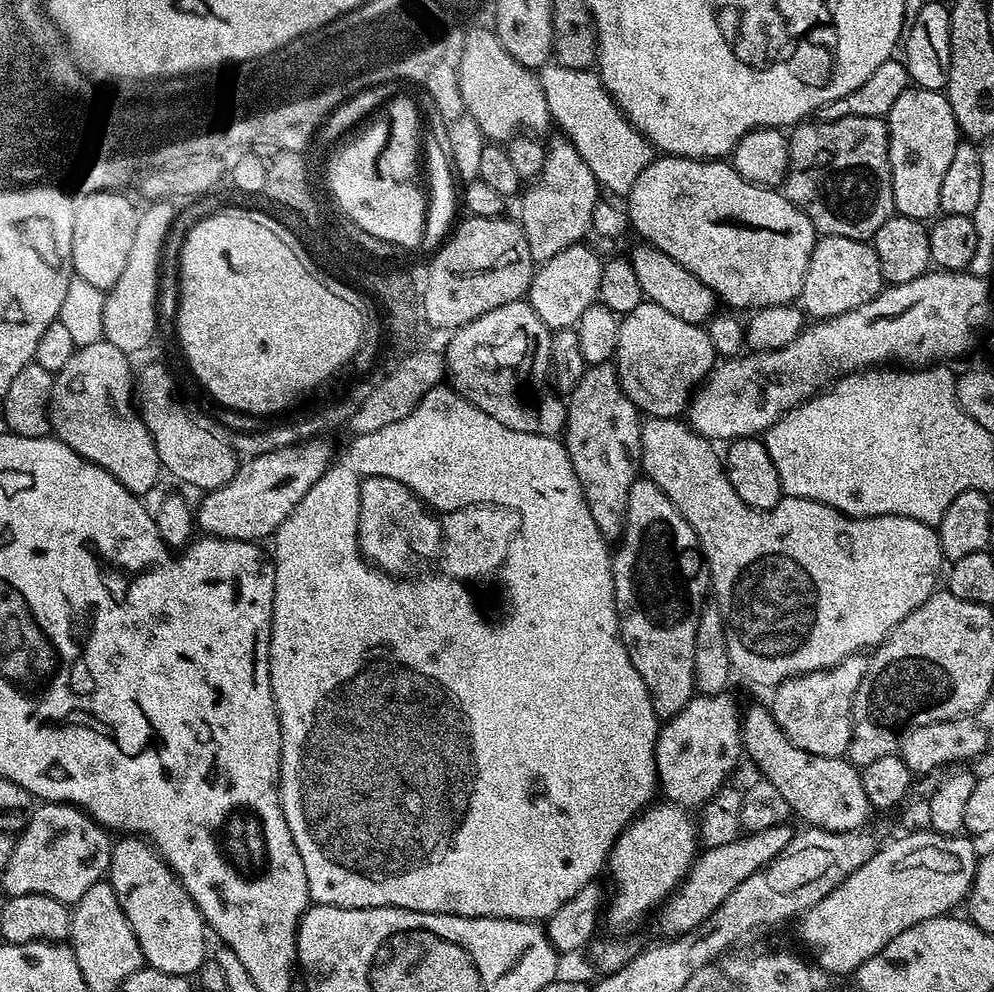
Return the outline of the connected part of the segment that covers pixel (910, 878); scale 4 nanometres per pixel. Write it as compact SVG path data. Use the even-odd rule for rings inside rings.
M929 830L900 834L889 844L881 843L870 862L858 866L846 882L799 917L800 936L816 955L815 967L855 973L910 926L961 907L976 877L978 851L971 842L964 834Z

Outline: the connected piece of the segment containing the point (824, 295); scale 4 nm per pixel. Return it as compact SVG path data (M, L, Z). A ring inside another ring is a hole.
M820 236L806 266L799 303L809 317L828 320L870 302L884 287L878 254L871 243L841 236Z

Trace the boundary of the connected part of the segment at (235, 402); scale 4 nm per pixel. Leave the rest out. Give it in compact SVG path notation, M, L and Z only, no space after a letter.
M217 210L200 220L185 238L179 263L180 298L175 316L175 335L180 336L184 356L188 359L193 374L218 403L225 404L228 408L237 408L240 412L276 412L287 404L295 405L296 392L300 392L300 388L308 388L308 384L316 384L320 376L328 376L328 372L332 372L332 368L336 368L336 364L340 364L340 360L344 360L344 356L348 356L348 352L356 348L356 340L360 340L360 316L356 316L356 312L352 312L352 308L348 308L344 300L339 300L336 294L328 290L325 281L319 275L316 277L308 269L307 262L296 253L295 246L284 241L285 233L272 216L261 210L246 211L250 212Z

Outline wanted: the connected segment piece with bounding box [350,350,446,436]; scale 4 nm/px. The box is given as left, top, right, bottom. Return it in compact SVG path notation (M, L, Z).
M412 351L392 373L370 391L366 400L356 408L350 417L353 433L356 436L374 434L374 430L382 430L382 426L390 426L390 422L398 422L406 418L406 414L410 414L410 410L418 406L420 399L432 388L437 387L445 376L446 360L441 353L439 356L436 352Z

